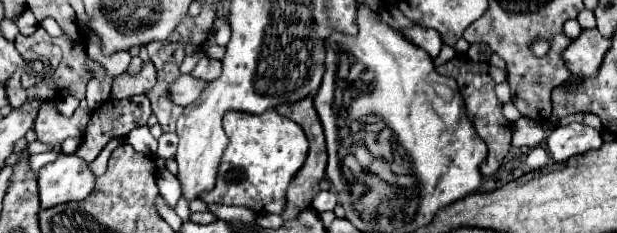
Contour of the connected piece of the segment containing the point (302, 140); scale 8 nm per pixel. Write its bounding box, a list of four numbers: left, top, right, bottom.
[201,108,309,214]

